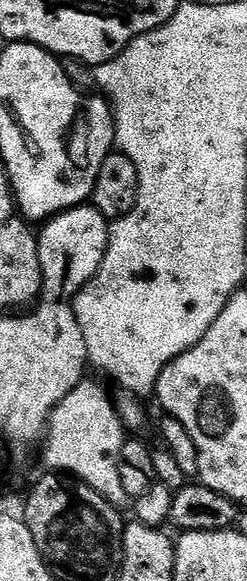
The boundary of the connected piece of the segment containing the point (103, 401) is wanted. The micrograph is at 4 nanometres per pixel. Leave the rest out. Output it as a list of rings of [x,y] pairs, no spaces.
[[[86,379],[77,384],[75,391],[71,391],[67,399],[53,408],[53,414],[49,416],[47,436],[43,441],[45,461],[50,470],[76,477],[78,481],[103,495],[107,503],[124,510],[131,501],[119,479],[119,451],[126,440],[127,430],[121,423],[114,398],[109,398],[99,382]]]

